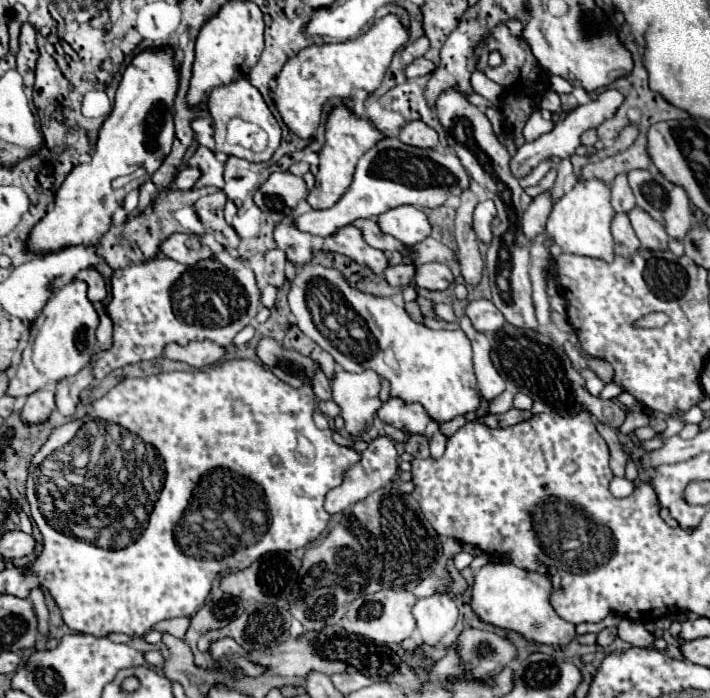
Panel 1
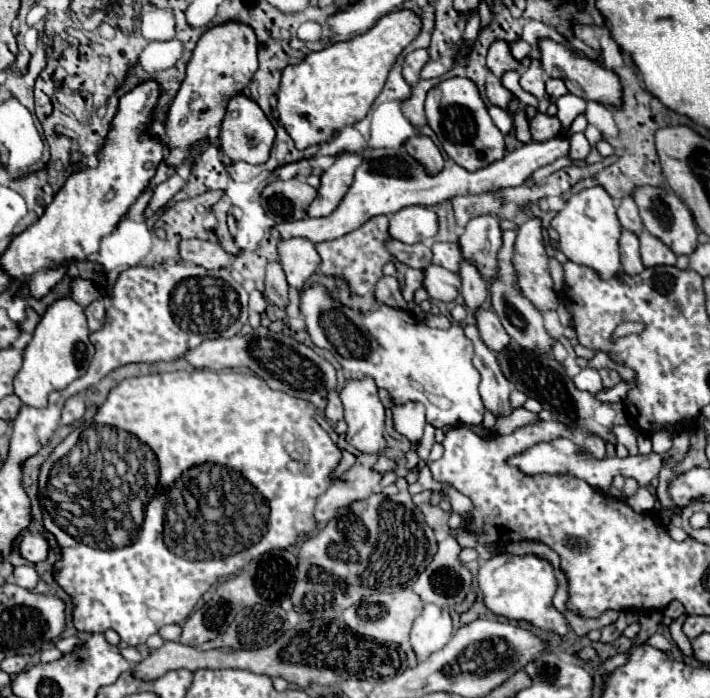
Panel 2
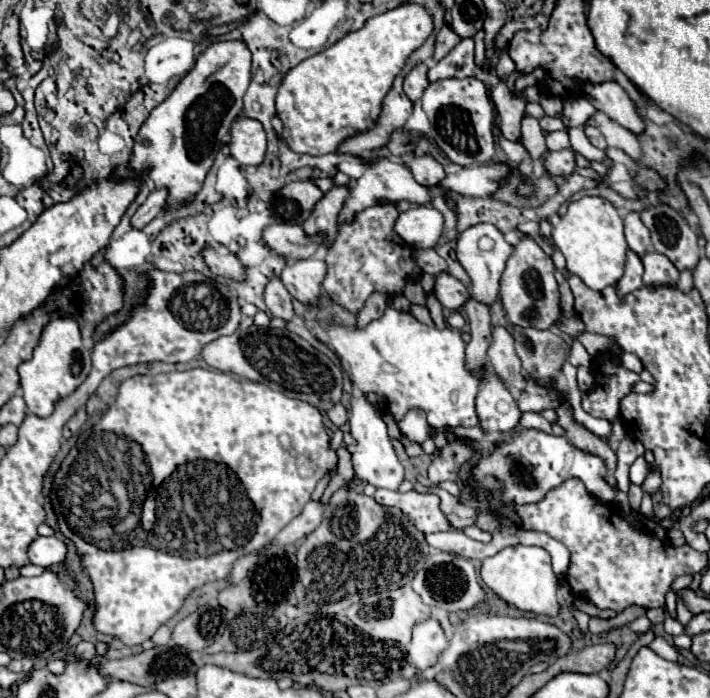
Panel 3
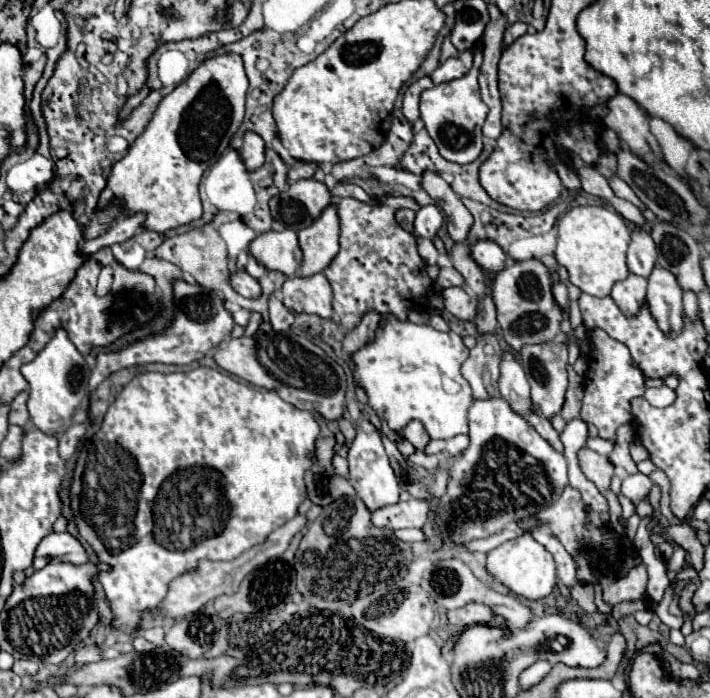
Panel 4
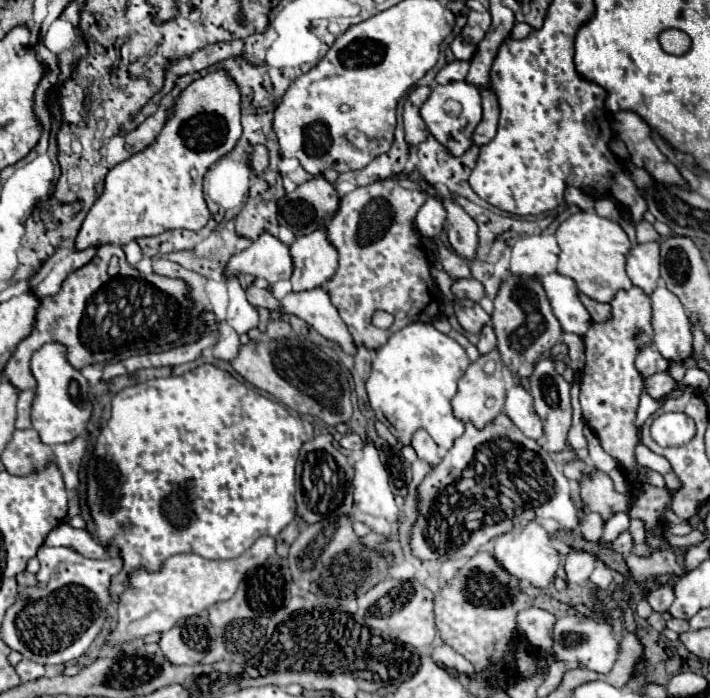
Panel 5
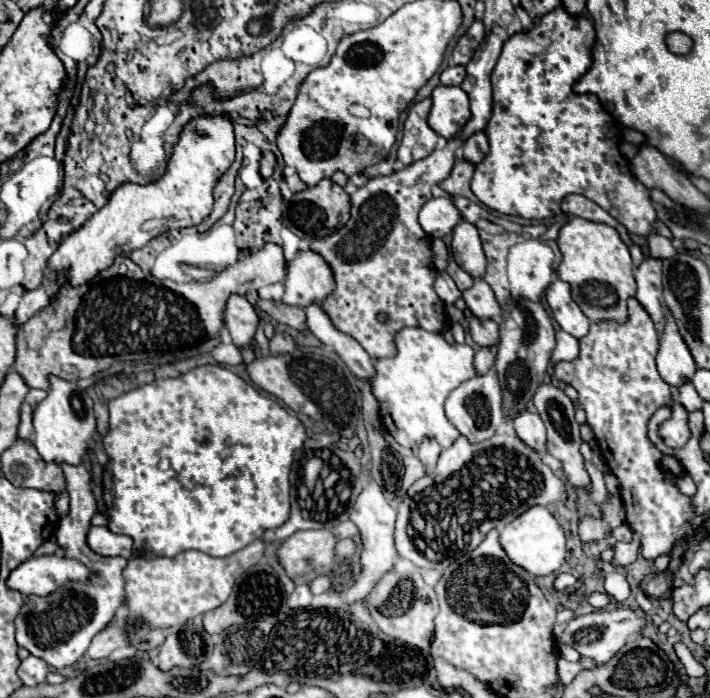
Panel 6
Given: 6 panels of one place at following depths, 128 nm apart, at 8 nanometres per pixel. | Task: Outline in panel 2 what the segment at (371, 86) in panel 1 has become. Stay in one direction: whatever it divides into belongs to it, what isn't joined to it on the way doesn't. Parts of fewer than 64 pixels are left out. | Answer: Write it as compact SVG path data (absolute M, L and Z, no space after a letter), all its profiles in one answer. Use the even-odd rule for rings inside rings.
M394 10L382 16L368 32L312 52L302 62L284 68L278 92L278 114L294 146L306 150L326 144L334 138L334 132L360 122L384 88L398 54L420 34L420 28L422 18L416 12Z

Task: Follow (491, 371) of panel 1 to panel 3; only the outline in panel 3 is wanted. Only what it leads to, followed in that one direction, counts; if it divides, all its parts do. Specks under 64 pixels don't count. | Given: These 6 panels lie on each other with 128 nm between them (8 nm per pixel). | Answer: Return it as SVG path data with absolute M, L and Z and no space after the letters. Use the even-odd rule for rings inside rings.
M490 370L486 372L484 382L480 384L480 392L476 396L476 414L478 426L486 434L504 434L508 430L514 430L520 422L520 410L512 394Z

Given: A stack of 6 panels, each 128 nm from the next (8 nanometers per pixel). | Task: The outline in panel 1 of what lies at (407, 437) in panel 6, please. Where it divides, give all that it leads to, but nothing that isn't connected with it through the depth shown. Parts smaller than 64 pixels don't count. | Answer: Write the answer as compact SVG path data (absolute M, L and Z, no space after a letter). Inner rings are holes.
M306 264L304 268L296 270L296 278L290 284L288 302L296 318L296 326L322 350L332 354L346 372L362 372L366 368L374 370L380 378L390 382L390 396L402 398L408 404L420 402L428 416L438 424L478 410L480 392L472 368L472 348L468 336L462 330L430 330L422 324L416 324L408 312L402 306L396 306L390 298L376 298L358 292L348 286L338 270L314 264Z

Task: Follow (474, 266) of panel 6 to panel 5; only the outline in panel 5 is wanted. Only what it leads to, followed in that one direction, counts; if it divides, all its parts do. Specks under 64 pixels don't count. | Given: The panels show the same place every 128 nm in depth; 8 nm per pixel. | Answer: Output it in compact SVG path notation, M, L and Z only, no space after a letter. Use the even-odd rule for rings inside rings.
M444 200L444 206L448 208L446 234L450 246L458 256L474 260L478 248L478 224L454 200Z

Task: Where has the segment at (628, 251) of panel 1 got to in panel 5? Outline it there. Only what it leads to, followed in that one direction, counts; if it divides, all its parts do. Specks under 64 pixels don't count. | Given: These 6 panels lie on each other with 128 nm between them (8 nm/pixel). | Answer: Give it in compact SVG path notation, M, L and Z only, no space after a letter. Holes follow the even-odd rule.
M632 286L628 292L618 292L616 298L612 300L612 316L610 320L602 324L592 324L590 330L584 334L584 344L586 344L586 362L581 372L580 378L580 406L586 424L596 430L596 436L602 444L602 448L622 466L622 470L628 474L628 482L632 490L636 492L630 504L630 518L638 518L644 522L646 528L646 544L652 550L660 550L664 546L662 534L652 534L656 528L664 526L664 514L668 504L672 502L672 492L668 488L654 488L648 484L646 470L636 462L634 456L634 446L640 442L640 430L634 424L636 410L638 410L638 400L640 394L646 392L648 396L660 400L666 398L674 386L676 380L668 372L658 372L652 376L642 376L634 360L638 352L652 344L654 330L652 330L652 308L650 308L650 298L640 292L640 288Z

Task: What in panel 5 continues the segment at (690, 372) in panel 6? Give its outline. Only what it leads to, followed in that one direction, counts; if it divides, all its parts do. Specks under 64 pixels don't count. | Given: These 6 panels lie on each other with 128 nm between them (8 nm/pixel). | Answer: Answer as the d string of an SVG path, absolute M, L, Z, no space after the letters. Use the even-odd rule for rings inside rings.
M662 284L650 300L656 350L668 362L688 362L692 358L692 332L684 306Z

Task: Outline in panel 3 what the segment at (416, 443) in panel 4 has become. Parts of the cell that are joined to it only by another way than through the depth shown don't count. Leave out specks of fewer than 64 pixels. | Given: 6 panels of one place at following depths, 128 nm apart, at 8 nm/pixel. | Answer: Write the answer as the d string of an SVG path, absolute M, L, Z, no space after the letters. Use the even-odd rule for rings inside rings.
M412 410L408 412L408 416L404 416L404 420L398 422L400 432L410 438L412 442L422 444L428 438L428 424L426 424L426 416L420 410Z

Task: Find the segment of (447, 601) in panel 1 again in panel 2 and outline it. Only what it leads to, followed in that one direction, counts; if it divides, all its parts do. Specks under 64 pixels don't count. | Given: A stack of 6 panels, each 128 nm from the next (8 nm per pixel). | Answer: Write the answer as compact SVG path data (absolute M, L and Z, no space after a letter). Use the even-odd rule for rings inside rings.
M426 604L422 614L414 620L410 642L420 660L426 660L432 652L440 650L452 636L452 618L448 610Z

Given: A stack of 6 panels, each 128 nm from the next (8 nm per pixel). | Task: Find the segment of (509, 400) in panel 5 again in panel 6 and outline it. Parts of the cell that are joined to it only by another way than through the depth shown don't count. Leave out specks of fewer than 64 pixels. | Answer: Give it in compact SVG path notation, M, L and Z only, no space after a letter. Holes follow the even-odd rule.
M524 410L516 420L514 420L516 432L520 436L520 440L532 448L538 454L546 452L546 428L540 420L538 414L532 414L528 410Z

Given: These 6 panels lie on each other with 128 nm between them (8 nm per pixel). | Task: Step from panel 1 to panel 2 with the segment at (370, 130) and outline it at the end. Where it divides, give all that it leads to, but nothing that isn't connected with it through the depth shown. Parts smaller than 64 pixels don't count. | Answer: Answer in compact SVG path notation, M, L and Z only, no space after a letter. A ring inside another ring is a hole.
M350 152L338 154L338 160L320 178L322 186L318 188L316 200L308 208L310 218L328 216L330 212L336 210L336 206L348 192L354 180L354 172L360 166L360 162L362 162L360 154L350 154Z

